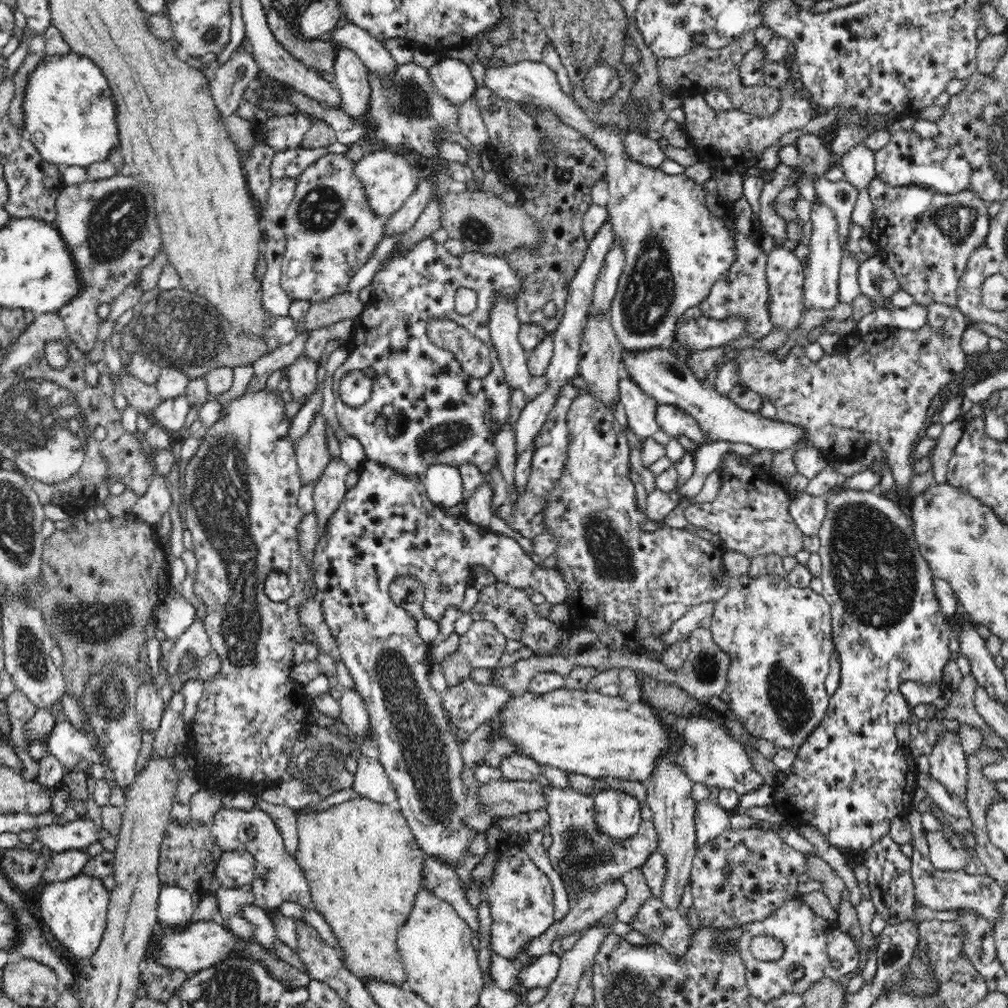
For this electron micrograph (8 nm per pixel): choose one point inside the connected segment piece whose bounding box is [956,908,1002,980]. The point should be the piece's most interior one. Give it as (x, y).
(979, 946)

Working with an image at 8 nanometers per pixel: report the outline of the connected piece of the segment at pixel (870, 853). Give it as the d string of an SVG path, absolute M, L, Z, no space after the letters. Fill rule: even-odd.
M890 835L883 836L875 842L867 851L862 861L868 868L868 884L871 892L871 901L876 907L877 913L887 923L901 923L905 920L912 920L916 923L916 930L920 920L914 917L914 905L922 906L914 896L914 883L910 877L911 858L906 857L900 851L900 845L892 841Z

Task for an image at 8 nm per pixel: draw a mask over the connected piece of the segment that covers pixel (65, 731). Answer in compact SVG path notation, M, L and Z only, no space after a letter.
M65 719L57 721L44 742L30 742L27 751L35 761L44 754L55 756L63 764L64 772L72 771L76 766L87 767L98 762L107 767L107 758L98 745L98 739L79 732Z

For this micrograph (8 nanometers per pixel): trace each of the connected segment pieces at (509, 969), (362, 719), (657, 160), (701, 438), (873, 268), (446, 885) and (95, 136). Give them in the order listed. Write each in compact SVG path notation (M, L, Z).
M496 953L491 954L491 965L489 966L489 973L492 980L504 991L516 993L520 997L520 1002L526 1003L526 994L528 988L520 986L518 982L519 969L516 962L508 960L508 958L501 957Z
M342 688L342 696L338 701L340 703L340 716L352 734L366 739L371 725L369 721L368 711L364 699L355 689Z
M626 131L623 144L625 145L625 157L632 158L632 161L643 166L656 169L664 160L667 160L663 150L660 149L659 142L642 133Z
M662 404L656 406L656 422L659 428L672 438L686 436L699 447L708 443L698 421L676 406Z
M877 256L860 264L858 282L861 292L867 294L872 300L878 301L879 306L883 306L883 302L890 299L900 287L892 269L884 265L884 261Z
M424 856L423 881L424 887L432 889L434 895L450 903L456 912L467 922L467 925L473 930L475 940L478 938L480 923L476 906L470 904L466 899L464 890L460 888L460 880L454 868L447 862L441 862L435 856Z
M70 52L60 56L42 57L24 88L22 110L25 136L40 153L40 157L50 164L87 167L96 162L108 161L110 151L120 147L120 133L116 125L116 108L111 86L103 70L100 70L91 58L82 54Z

